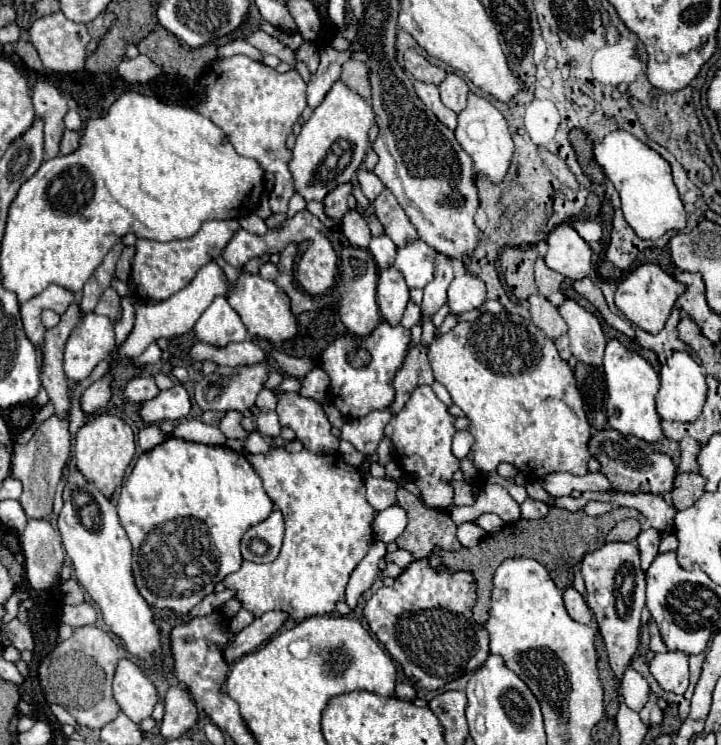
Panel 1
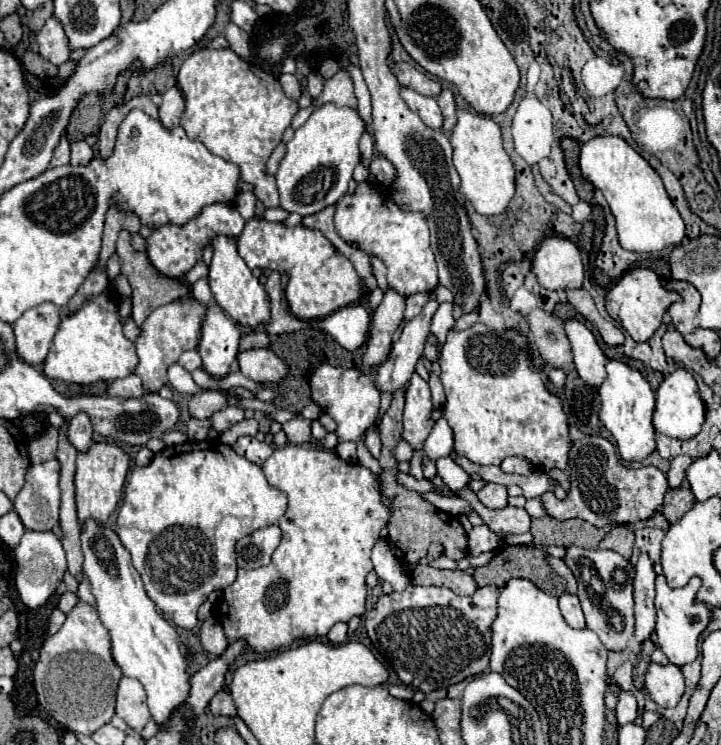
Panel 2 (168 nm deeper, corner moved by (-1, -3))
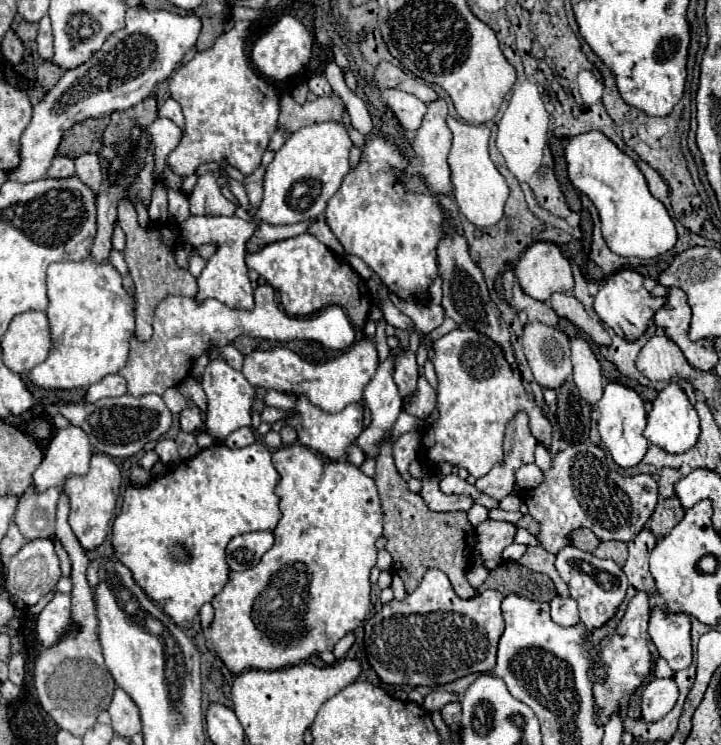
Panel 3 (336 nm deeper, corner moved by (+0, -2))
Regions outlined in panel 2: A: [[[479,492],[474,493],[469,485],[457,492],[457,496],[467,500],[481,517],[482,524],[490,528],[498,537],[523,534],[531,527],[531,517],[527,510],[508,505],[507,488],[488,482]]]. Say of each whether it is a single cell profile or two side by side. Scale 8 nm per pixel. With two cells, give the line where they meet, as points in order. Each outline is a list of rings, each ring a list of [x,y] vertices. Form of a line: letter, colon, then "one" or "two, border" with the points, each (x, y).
A: two, border (477, 494), (477, 499), (483, 505), (492, 509), (509, 505)

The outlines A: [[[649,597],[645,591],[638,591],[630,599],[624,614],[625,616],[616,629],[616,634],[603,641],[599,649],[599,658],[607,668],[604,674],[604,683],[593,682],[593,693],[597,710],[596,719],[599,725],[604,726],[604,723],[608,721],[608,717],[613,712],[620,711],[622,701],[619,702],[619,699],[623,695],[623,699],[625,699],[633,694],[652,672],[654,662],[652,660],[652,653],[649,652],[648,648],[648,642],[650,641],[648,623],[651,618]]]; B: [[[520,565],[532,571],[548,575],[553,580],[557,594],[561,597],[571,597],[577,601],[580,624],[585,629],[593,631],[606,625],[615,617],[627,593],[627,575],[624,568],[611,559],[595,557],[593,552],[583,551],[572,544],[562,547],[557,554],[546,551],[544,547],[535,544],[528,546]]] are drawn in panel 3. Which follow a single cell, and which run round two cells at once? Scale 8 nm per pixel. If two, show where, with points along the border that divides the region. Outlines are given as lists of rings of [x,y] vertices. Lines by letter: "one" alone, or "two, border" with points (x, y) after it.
A: one
B: two, border (556, 554), (554, 565), (558, 574), (566, 583), (570, 596)

